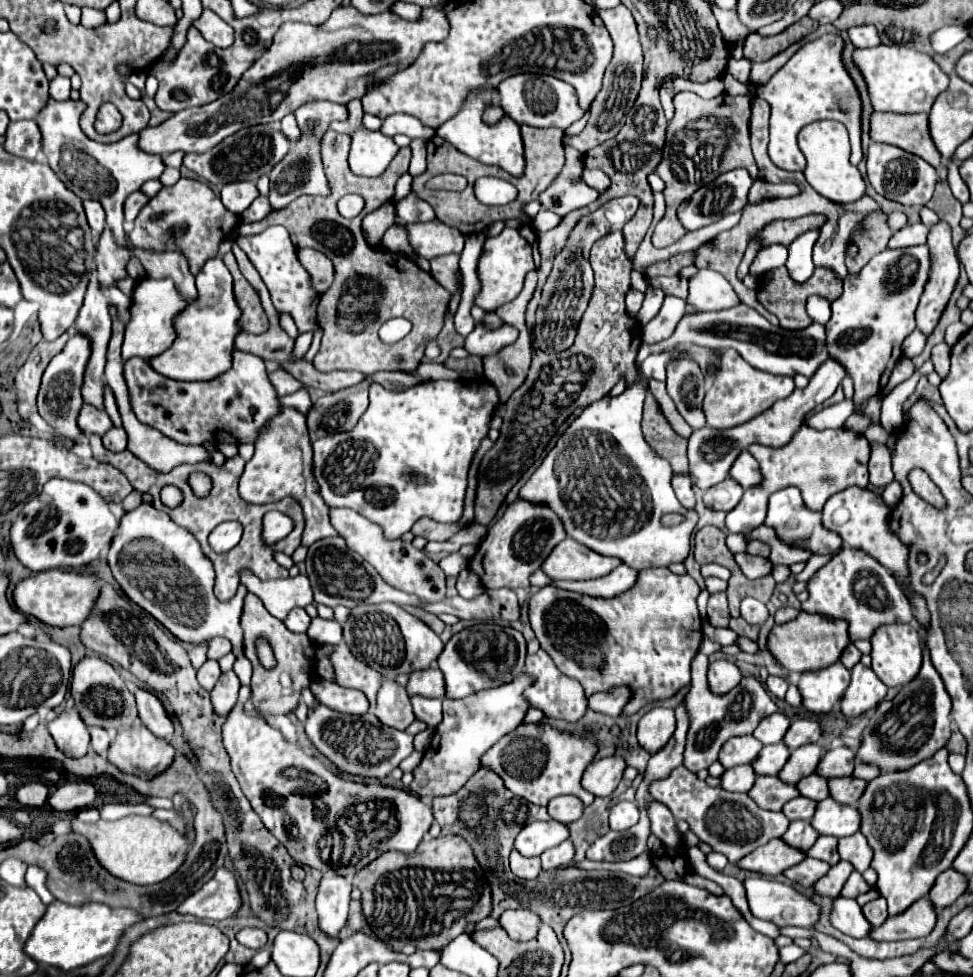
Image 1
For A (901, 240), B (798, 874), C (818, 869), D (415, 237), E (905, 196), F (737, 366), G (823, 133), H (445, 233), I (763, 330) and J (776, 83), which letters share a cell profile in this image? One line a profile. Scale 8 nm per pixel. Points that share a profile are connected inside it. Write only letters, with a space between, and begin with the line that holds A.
A
B C
D H
E
F
G
I
J

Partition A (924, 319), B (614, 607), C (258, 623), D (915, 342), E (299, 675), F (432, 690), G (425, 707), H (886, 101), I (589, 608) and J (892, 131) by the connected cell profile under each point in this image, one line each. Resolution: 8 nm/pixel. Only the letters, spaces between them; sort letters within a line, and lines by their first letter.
A
B I
C E
D
F
G
H
J

